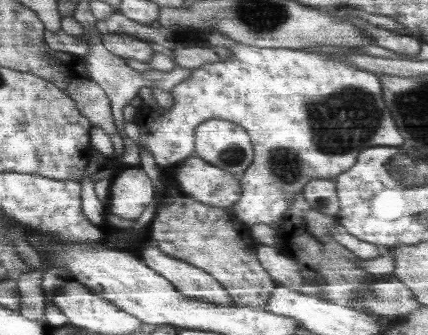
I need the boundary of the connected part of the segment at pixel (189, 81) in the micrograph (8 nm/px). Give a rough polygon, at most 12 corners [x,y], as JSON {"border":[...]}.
{"border":[[237,43],[137,115],[159,166],[242,125],[233,216],[278,230],[305,184],[403,138],[380,75]]}

